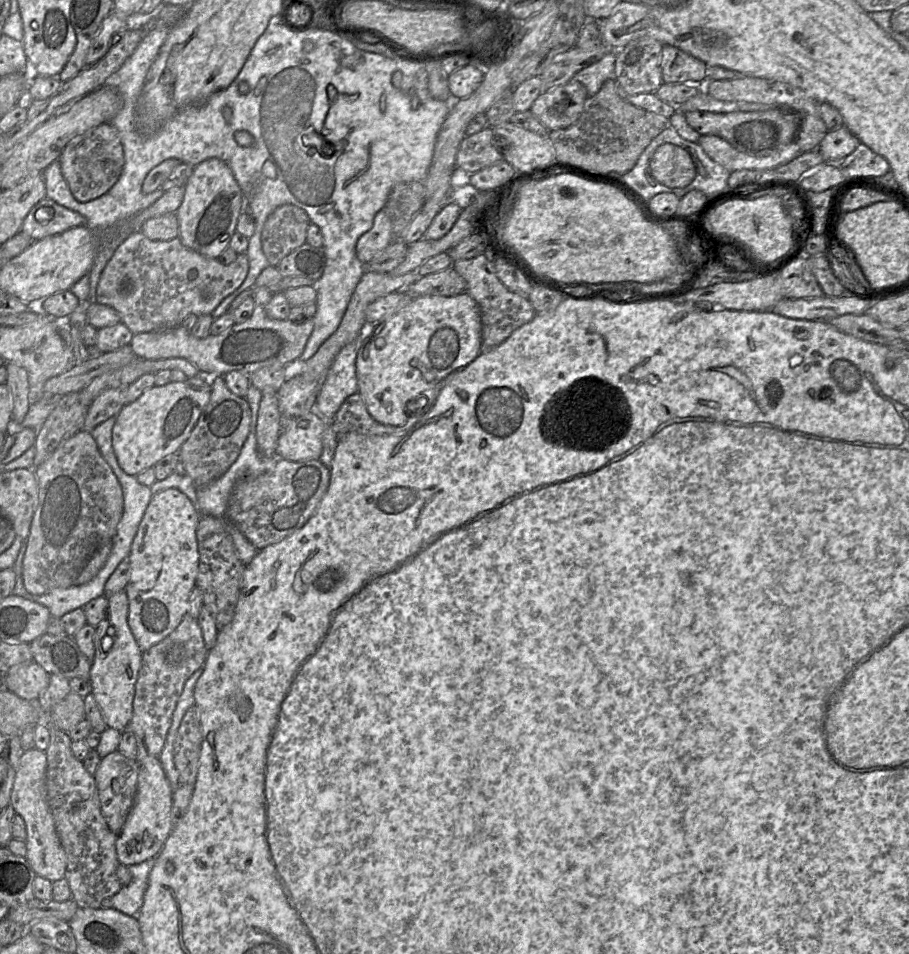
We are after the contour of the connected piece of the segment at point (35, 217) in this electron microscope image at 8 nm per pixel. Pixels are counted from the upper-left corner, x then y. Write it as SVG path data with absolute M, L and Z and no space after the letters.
M45 197L31 208L20 232L37 241L86 223L86 218L80 213Z

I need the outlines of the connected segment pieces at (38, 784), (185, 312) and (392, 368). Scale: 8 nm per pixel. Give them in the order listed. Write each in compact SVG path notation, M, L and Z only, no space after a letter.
M32 748L22 754L11 791L10 805L25 822L28 862L36 875L54 882L65 878L67 858L56 832L54 819L47 801L46 768L45 751Z
M141 231L133 232L114 252L105 266L96 288L96 302L115 309L121 322L134 334L181 326L189 314L212 314L215 308L242 285L249 271L246 253L238 254L229 265L206 257L183 245L179 236L172 240L151 240Z
M462 293L452 297L445 296L418 296L413 297L412 301L403 309L395 314L377 321L375 324L371 324L367 328L367 337L363 341L360 349L358 350L356 358L356 376L358 382L358 392L361 394L365 406L371 415L377 422L390 425L399 426L404 425L409 420L409 411L416 408L425 409L426 406L432 407L434 404L428 404L428 399L423 398L423 393L429 389L439 388L439 391L444 386L446 379L453 375L456 371L466 367L472 361L474 361L481 353L482 343L482 323L480 317L480 311L477 303L467 293Z

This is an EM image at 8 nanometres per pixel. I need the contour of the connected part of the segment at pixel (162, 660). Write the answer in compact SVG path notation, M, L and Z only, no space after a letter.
M187 613L168 636L143 651L135 684L133 714L127 728L134 733L137 740L136 760L139 766L146 757L160 757L184 684L204 665L209 650L197 618Z

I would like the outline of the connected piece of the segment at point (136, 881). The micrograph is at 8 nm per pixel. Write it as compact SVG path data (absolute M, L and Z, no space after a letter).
M156 857L142 863L128 866L132 876L131 882L123 886L111 897L112 908L128 915L137 917L142 905L148 885L149 874L155 864Z

